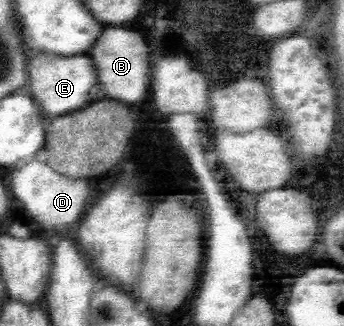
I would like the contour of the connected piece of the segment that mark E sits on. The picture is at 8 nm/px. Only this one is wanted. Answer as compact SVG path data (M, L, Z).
M38 55L30 59L27 65L27 83L30 96L33 98L42 114L52 117L66 115L70 111L86 107L90 99L90 89L97 85L96 66L86 55L74 57L58 57L58 55Z

